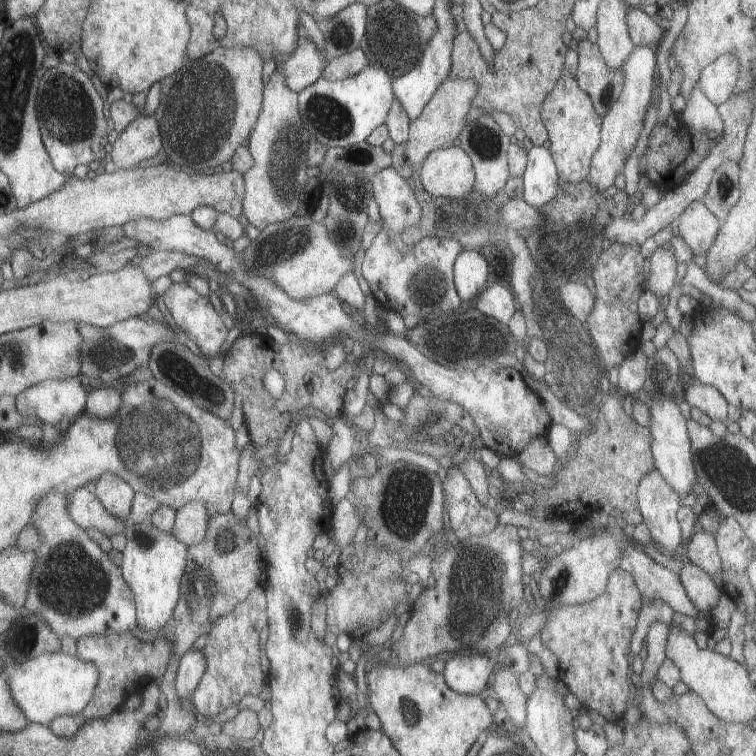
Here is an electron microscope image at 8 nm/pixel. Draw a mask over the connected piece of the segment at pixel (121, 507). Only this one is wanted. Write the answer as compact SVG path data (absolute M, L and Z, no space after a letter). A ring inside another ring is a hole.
M107 474L107 476L103 476L101 482L97 482L95 494L101 498L101 502L107 506L107 510L111 510L111 514L115 514L119 520L129 524L133 506L137 500L135 486L131 486L129 482L125 482L123 478L119 478L115 474Z

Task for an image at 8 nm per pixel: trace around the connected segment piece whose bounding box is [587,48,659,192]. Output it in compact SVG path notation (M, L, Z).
M635 48L635 52L621 66L625 72L625 84L619 98L613 102L611 110L603 116L601 130L601 146L595 150L591 158L591 168L587 176L587 184L597 192L605 192L611 184L615 184L617 176L623 172L623 164L635 152L639 152L641 144L637 144L643 130L643 116L649 110L653 84L657 78L657 52L655 48Z

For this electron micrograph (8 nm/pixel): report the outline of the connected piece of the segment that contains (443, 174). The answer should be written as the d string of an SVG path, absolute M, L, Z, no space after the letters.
M459 144L447 150L433 150L419 170L419 180L435 198L459 200L475 192L473 162Z

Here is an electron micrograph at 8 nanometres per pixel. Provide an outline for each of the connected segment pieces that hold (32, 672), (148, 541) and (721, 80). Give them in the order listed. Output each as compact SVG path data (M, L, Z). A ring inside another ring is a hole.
M43 654L11 670L13 694L33 724L51 726L61 716L83 716L87 706L93 702L99 684L101 668L95 662L71 654Z
M133 524L127 526L127 548L123 550L123 570L125 580L137 594L139 606L139 622L143 630L159 632L171 618L183 598L183 580L189 572L191 546L175 536L175 532L167 532L157 524Z
M721 54L715 62L705 66L699 76L699 86L705 98L721 106L735 92L741 74L741 62L733 54Z

